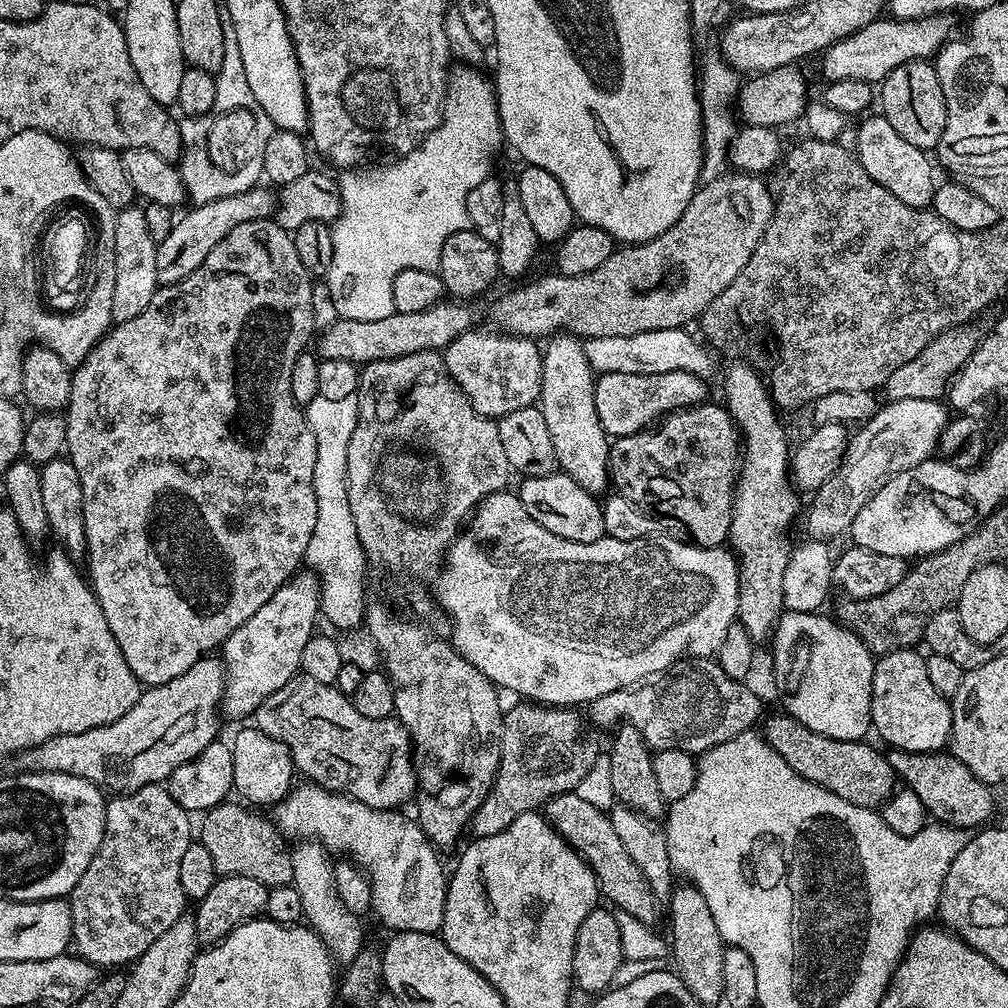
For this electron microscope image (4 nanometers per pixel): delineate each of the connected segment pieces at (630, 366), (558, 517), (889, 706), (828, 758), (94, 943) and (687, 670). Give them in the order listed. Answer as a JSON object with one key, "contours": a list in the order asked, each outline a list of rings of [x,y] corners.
{"contours":[[[[667,328],[650,330],[642,334],[630,334],[626,338],[585,339],[583,345],[592,370],[601,375],[606,373],[664,374],[673,370],[682,370],[684,373],[692,373],[708,380],[714,372],[711,356],[713,353],[699,339],[697,340],[684,328]]],[[[557,470],[548,476],[530,476],[519,481],[518,495],[522,506],[526,506],[530,518],[538,522],[550,534],[566,538],[570,542],[598,542],[606,535],[604,531],[604,510],[601,501],[591,492],[587,492],[574,478]]],[[[915,647],[899,648],[883,653],[875,661],[872,670],[872,728],[892,750],[902,752],[938,752],[949,747],[952,739],[951,703],[934,690],[930,677],[926,674],[926,659],[916,653]]],[[[779,714],[763,721],[762,735],[766,743],[774,746],[782,759],[802,778],[838,794],[838,798],[846,798],[846,802],[854,802],[854,806],[879,809],[897,791],[898,777],[890,766],[887,755],[876,748],[871,748],[864,740],[835,740],[826,738],[826,734],[818,734],[793,716]]],[[[163,783],[147,784],[127,794],[116,794],[104,805],[102,842],[86,866],[86,874],[78,878],[70,894],[72,944],[75,955],[96,965],[100,970],[116,970],[131,965],[174,922],[185,915],[186,897],[182,890],[182,854],[194,842],[193,817],[169,794]]],[[[688,658],[679,666],[673,667],[667,674],[651,682],[637,684],[634,688],[623,688],[610,694],[602,694],[602,698],[587,705],[586,716],[600,730],[615,729],[621,722],[634,726],[634,730],[638,730],[638,734],[642,736],[649,749],[658,752],[682,750],[699,754],[722,742],[730,742],[730,738],[749,731],[753,727],[752,723],[756,719],[757,721],[761,719],[760,700],[747,686],[747,683],[728,677],[715,659]]]]}

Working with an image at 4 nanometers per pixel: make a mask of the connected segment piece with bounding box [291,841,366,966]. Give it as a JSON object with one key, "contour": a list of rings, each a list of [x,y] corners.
{"contour":[[[301,841],[297,845],[292,848],[291,854],[291,865],[294,869],[291,884],[298,890],[298,896],[302,899],[303,919],[322,938],[333,961],[337,965],[347,966],[366,944],[361,917],[348,910],[345,903],[338,898],[333,861],[328,850],[316,841]]]}

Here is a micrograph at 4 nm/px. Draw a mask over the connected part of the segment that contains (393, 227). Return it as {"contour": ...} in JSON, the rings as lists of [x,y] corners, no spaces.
{"contour":[[[456,66],[448,73],[448,92],[444,95],[444,119],[439,126],[429,134],[414,149],[413,152],[403,153],[393,164],[384,164],[381,168],[357,167],[355,170],[348,170],[343,173],[344,177],[339,177],[340,186],[340,217],[331,225],[332,245],[334,246],[334,258],[330,262],[330,270],[326,277],[328,283],[328,296],[332,299],[332,308],[335,315],[341,320],[353,320],[354,322],[375,322],[378,318],[390,318],[390,314],[396,311],[394,306],[394,278],[402,270],[413,268],[414,270],[426,270],[436,272],[440,267],[442,258],[442,246],[446,246],[446,238],[450,234],[458,234],[469,227],[468,215],[466,214],[466,196],[478,182],[489,179],[492,168],[492,155],[502,148],[502,133],[500,130],[500,112],[496,108],[496,94],[494,84],[480,73],[481,69],[476,66]]]}

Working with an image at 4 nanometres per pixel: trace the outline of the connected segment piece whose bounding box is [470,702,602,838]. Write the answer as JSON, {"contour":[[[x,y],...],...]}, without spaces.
{"contour":[[[516,702],[512,709],[507,709],[504,717],[504,734],[500,745],[500,765],[496,771],[496,777],[492,788],[486,794],[480,809],[472,816],[470,832],[473,837],[489,836],[498,834],[527,812],[535,812],[543,809],[544,803],[551,796],[575,792],[578,782],[590,774],[590,770],[601,759],[602,748],[596,741],[597,729],[579,711],[571,707],[558,708],[545,706],[535,702]]]}

